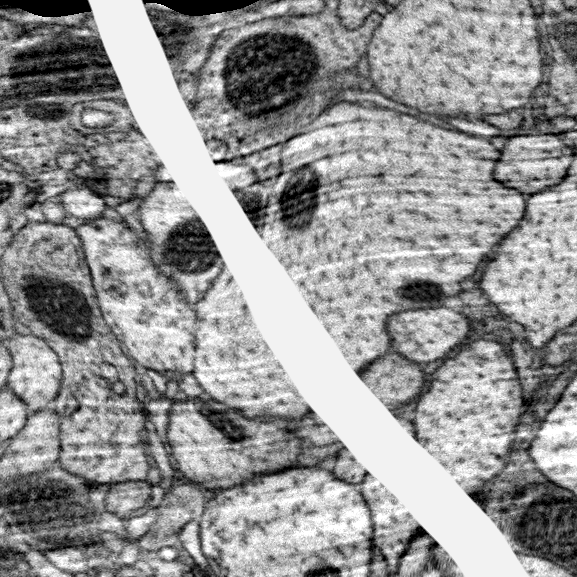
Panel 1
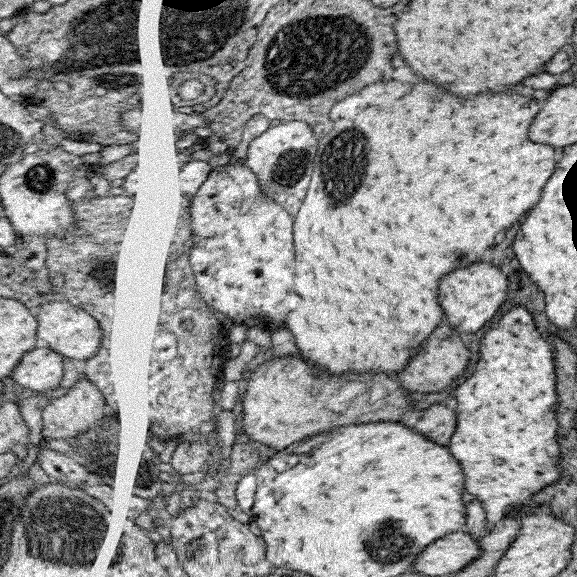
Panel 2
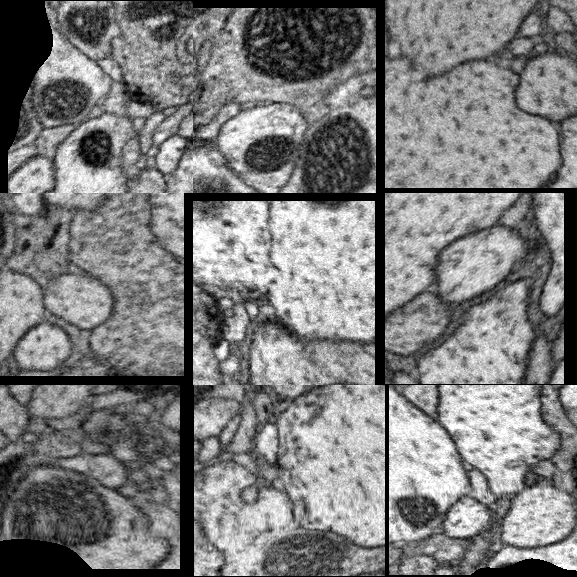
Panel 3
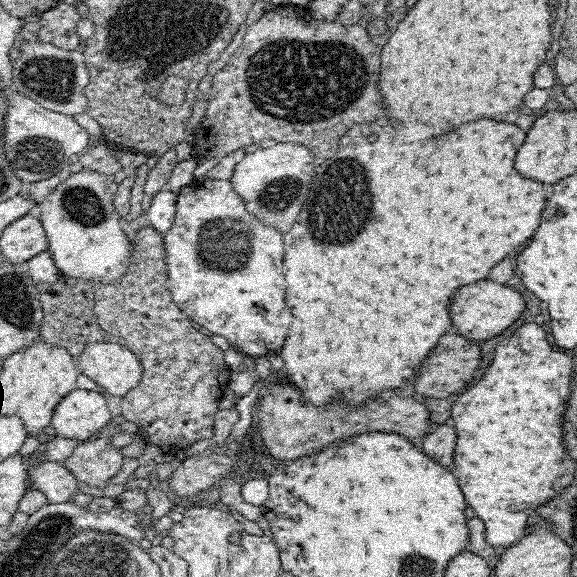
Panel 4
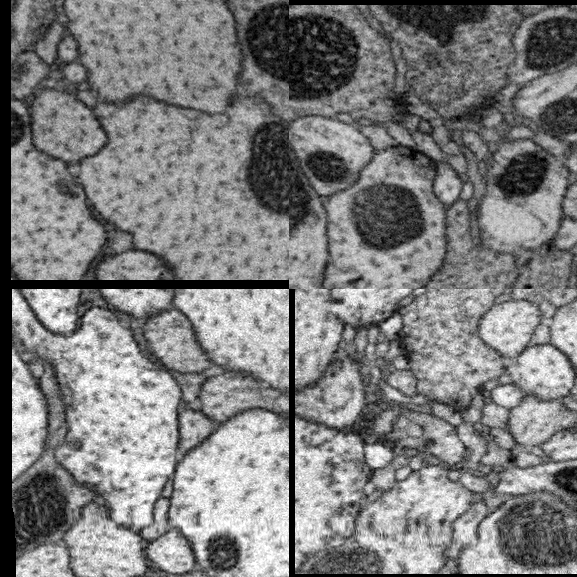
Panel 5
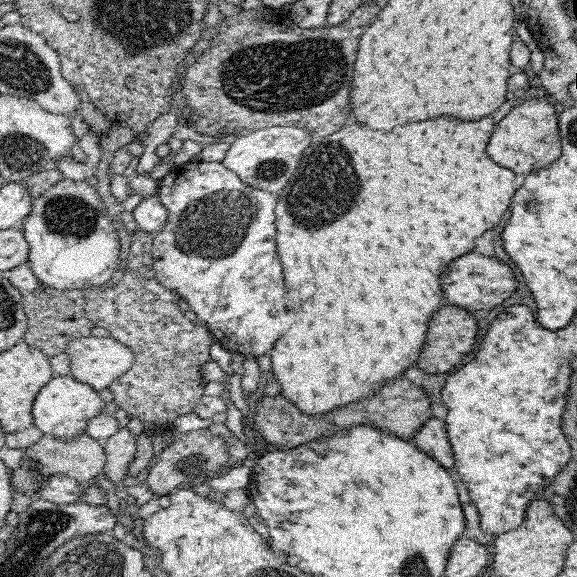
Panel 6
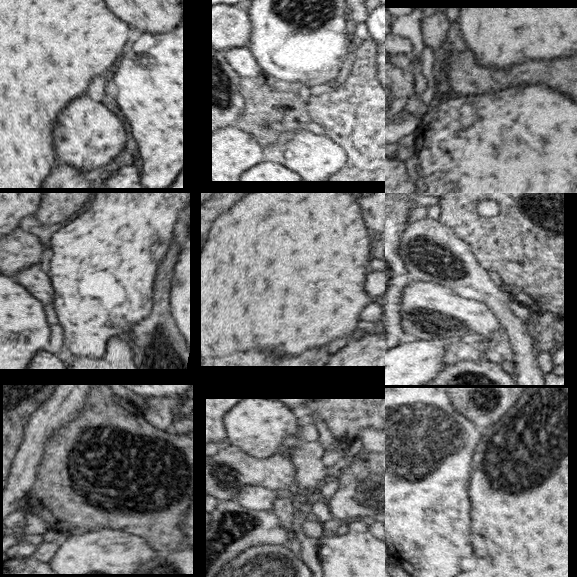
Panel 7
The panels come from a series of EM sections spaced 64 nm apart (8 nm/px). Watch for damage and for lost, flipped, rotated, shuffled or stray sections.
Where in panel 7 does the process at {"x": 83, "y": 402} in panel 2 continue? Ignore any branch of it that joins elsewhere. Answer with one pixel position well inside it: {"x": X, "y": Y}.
{"x": 235, "y": 468}

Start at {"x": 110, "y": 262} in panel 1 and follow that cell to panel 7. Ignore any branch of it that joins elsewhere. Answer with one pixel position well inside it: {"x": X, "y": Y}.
{"x": 410, "y": 464}

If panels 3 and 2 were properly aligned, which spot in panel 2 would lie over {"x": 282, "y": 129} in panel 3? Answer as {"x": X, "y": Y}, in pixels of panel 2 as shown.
{"x": 303, "y": 143}

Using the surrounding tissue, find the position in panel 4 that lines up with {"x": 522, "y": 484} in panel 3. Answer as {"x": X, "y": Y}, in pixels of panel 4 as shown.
{"x": 515, "y": 532}

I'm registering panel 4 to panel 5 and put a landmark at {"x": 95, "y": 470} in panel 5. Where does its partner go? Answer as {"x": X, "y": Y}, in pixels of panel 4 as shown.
{"x": 543, "y": 487}

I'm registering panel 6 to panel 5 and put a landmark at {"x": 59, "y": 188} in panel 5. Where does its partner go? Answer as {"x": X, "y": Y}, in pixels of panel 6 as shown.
{"x": 535, "y": 194}

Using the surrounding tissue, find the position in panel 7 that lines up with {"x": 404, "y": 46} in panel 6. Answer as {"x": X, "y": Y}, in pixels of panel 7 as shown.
{"x": 253, "y": 242}

